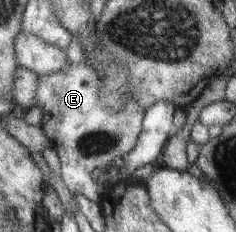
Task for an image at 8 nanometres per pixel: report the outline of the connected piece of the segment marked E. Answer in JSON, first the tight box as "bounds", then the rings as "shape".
{"bounds":[34,61,145,194],"shape":[[[72,61],[52,75],[38,79],[34,95],[34,106],[42,107],[41,127],[56,150],[60,160],[61,178],[73,194],[81,194],[80,185],[70,183],[70,165],[82,168],[82,177],[102,164],[111,164],[113,159],[132,151],[142,131],[145,109],[135,99],[124,98],[124,106],[118,112],[108,112],[100,100],[102,80],[97,71],[88,63],[74,64]]]}

